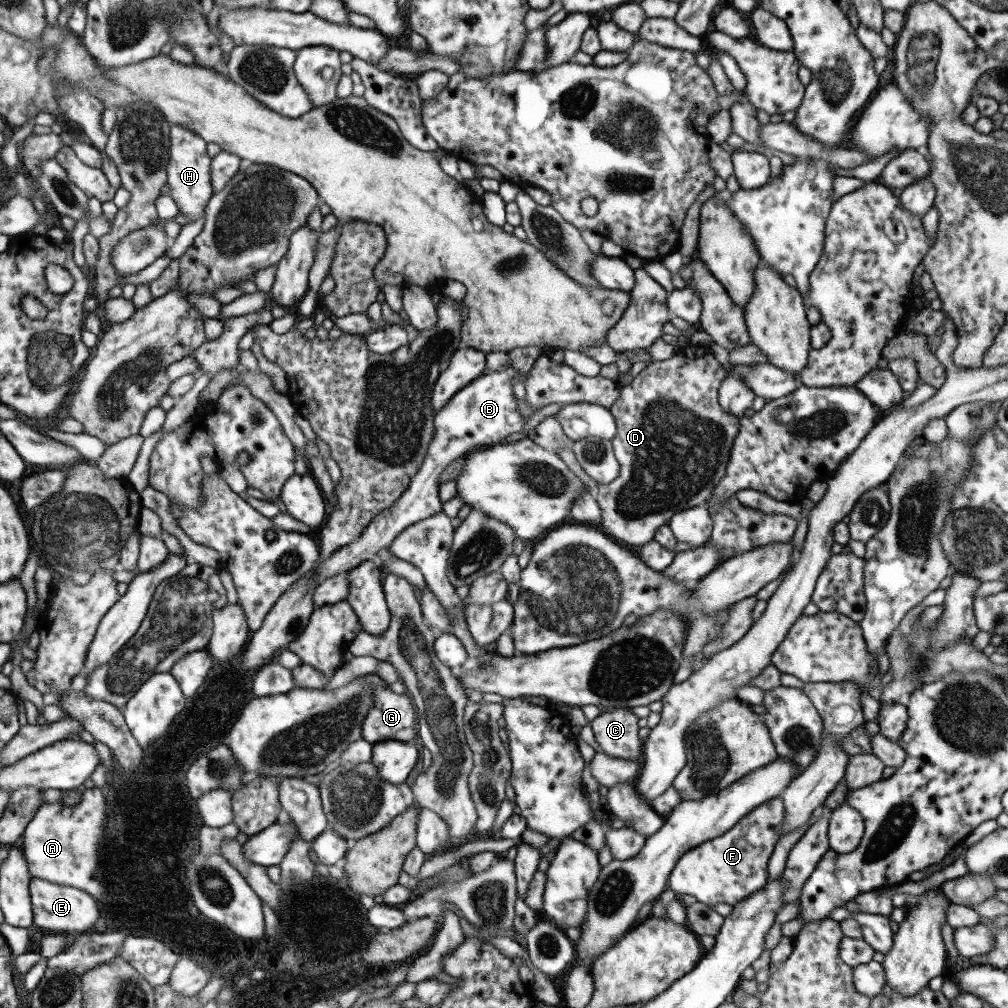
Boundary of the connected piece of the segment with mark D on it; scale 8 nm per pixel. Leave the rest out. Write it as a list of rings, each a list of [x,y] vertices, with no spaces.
[[[687,345],[685,354],[652,361],[627,386],[619,388],[615,402],[608,408],[615,421],[615,434],[610,443],[619,472],[609,484],[598,485],[595,496],[600,508],[597,528],[617,543],[637,551],[653,539],[655,530],[666,525],[673,514],[707,504],[711,490],[725,474],[733,436],[739,428],[738,418],[717,404],[719,383],[725,377],[725,371],[725,366],[715,361],[710,350]]]

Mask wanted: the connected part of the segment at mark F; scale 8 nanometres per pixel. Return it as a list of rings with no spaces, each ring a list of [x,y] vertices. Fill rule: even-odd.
[[[777,796],[763,802],[763,804],[759,804],[751,812],[747,812],[743,818],[737,820],[721,836],[707,840],[681,855],[676,860],[673,869],[671,869],[666,887],[669,887],[677,898],[680,898],[683,894],[690,894],[697,901],[709,906],[714,906],[717,902],[725,902],[725,904],[731,906],[741,902],[741,900],[749,896],[749,893],[759,890],[765,884],[767,862],[775,847],[776,840],[779,838],[776,829],[781,826],[783,818],[783,801],[781,801],[781,797]]]

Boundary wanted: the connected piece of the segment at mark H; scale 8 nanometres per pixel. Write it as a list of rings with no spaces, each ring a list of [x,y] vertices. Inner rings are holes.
[[[171,126],[169,130],[169,161],[166,165],[166,183],[169,196],[177,205],[178,214],[185,217],[185,225],[191,224],[204,214],[205,205],[211,195],[210,157],[206,154],[206,143],[189,130]]]

